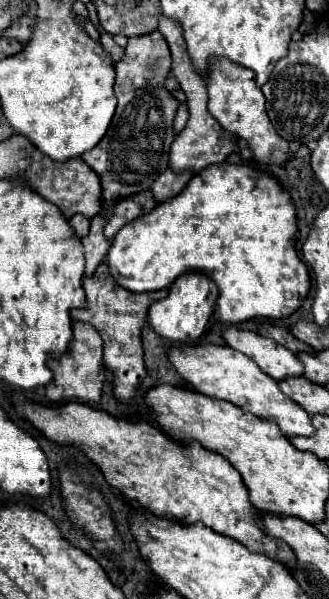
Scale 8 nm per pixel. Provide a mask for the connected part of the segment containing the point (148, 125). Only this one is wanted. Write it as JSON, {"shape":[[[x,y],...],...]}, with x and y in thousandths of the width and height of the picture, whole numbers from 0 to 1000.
{"shape":[[[480,50],[438,57],[432,63],[395,63],[377,97],[353,104],[353,190],[298,244],[249,257],[249,264],[280,277],[280,284],[298,287],[316,314],[316,334],[328,341],[310,361],[280,364],[274,391],[249,397],[249,411],[261,421],[261,461],[286,457],[292,444],[310,437],[334,414],[334,401],[316,394],[316,377],[304,374],[316,374],[316,361],[340,357],[347,337],[450,317],[468,297],[480,297],[480,290],[511,280],[517,244],[535,230],[529,194],[541,180],[535,164],[498,147],[498,134],[511,130],[517,117],[517,83]]]}

